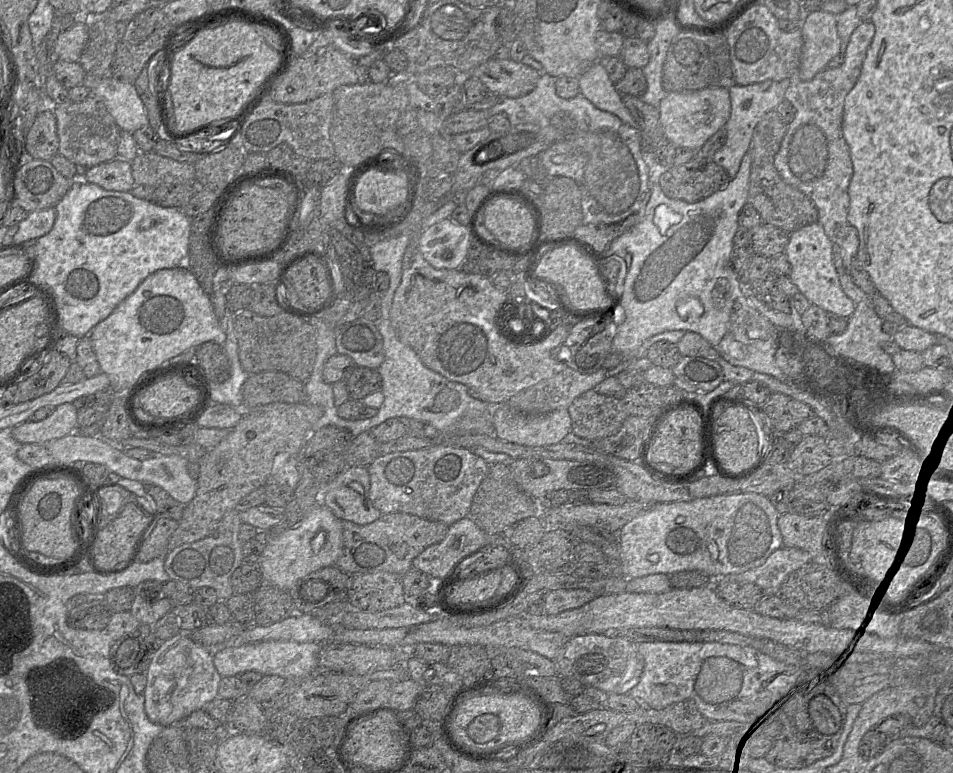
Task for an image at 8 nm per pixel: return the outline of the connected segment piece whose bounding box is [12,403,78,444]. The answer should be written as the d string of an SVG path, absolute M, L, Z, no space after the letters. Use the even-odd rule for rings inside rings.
M72 403L56 406L52 415L34 422L25 421L12 428L12 437L20 444L44 444L62 438L78 428L77 409Z

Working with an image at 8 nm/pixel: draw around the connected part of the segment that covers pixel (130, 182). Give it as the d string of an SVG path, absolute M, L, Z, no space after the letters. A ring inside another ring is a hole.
M119 157L88 168L84 180L109 191L129 192L135 186L131 162Z

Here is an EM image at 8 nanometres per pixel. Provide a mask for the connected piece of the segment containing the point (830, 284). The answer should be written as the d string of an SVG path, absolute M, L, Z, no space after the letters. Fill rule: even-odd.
M817 221L789 234L784 253L790 263L789 278L798 290L809 300L827 313L849 318L856 304L843 291L838 272L833 263L832 242Z

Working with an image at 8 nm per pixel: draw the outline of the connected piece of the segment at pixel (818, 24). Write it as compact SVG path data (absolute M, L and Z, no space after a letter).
M823 10L810 12L800 23L803 38L799 76L808 81L840 53L837 17Z

